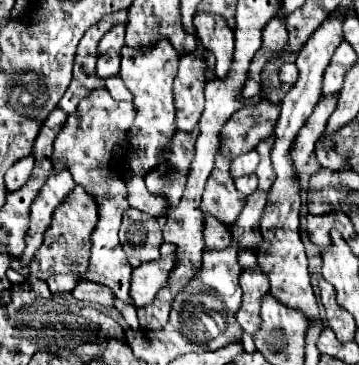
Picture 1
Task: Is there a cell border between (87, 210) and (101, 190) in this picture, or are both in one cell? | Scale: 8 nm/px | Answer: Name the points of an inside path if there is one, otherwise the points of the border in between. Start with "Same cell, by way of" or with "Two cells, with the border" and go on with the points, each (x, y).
Two cells, with the border (76, 186), (81, 186), (89, 195), (92, 195), (98, 207), (98, 221), (95, 230), (91, 233), (90, 261), (85, 273), (85, 279)

